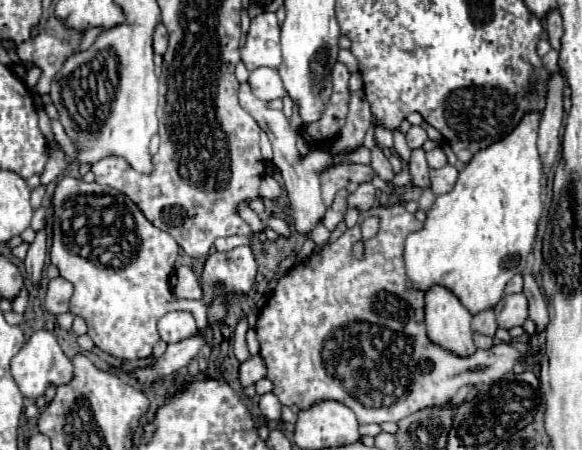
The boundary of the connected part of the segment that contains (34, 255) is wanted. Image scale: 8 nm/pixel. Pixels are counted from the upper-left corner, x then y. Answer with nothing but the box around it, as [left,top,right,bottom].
[24,227,48,283]

